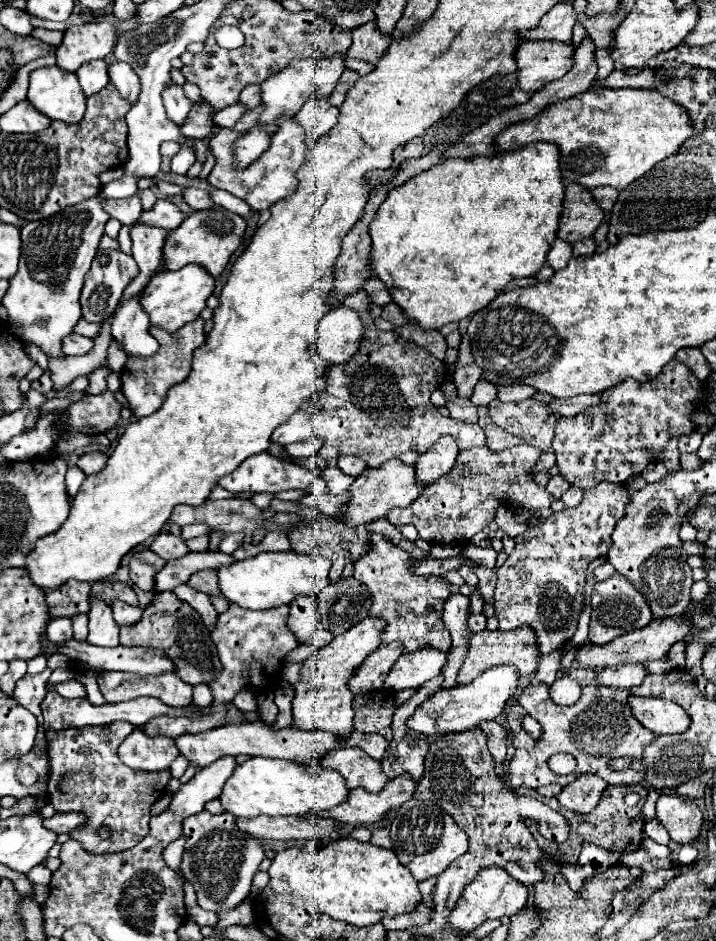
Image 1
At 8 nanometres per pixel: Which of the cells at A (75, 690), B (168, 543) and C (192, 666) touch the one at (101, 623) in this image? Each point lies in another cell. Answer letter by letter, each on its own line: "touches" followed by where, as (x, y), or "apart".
A: apart
B: apart
C: touches (118, 636)

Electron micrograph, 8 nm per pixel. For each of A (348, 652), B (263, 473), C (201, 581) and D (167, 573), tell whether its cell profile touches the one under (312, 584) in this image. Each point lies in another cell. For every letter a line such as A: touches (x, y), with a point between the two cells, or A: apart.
A: apart
B: apart
C: touches (218, 584)
D: touches (225, 565)

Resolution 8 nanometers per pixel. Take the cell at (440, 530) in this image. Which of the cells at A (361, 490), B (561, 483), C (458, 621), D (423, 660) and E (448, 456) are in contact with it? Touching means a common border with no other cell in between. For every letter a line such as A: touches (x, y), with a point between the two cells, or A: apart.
A: touches (407, 505)
B: touches (550, 493)
C: apart
D: apart
E: touches (445, 473)

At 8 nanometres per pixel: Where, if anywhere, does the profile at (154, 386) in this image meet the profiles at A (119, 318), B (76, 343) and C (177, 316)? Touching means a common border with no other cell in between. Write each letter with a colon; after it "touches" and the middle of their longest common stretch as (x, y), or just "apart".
A: touches (157, 348)
B: apart
C: touches (176, 329)

